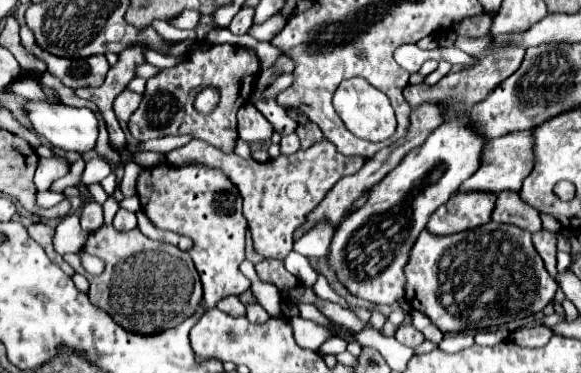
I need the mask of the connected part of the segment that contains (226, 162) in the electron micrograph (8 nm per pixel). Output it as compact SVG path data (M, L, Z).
M191 140L183 148L175 148L169 154L171 166L183 164L205 164L221 170L239 190L243 198L243 216L249 224L253 238L253 248L263 258L283 260L293 246L293 230L301 226L305 216L325 198L325 194L343 176L351 176L365 164L363 156L343 156L329 140L321 140L307 150L297 150L291 156L279 156L269 162L245 160L237 154L221 154L221 150L209 146L207 142Z

